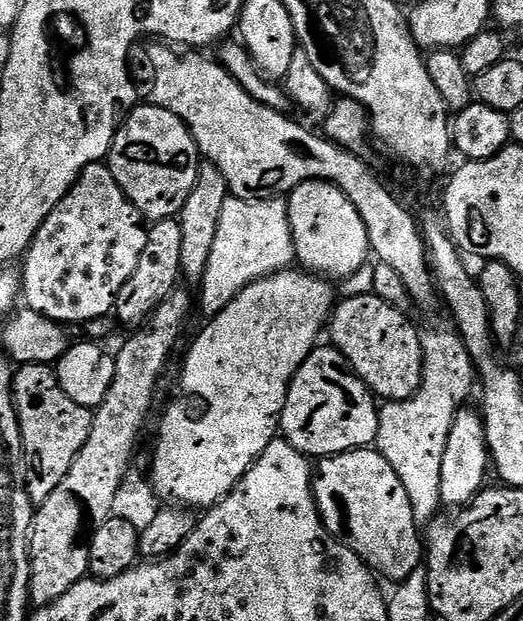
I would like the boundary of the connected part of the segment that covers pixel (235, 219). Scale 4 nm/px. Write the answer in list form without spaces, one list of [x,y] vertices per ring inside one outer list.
[[[230,196],[227,202],[223,202],[223,211],[219,213],[219,230],[215,234],[215,243],[211,245],[211,258],[207,258],[205,273],[199,281],[201,308],[206,312],[206,317],[218,316],[244,288],[251,286],[256,280],[262,280],[264,276],[271,276],[275,272],[292,269],[296,258],[289,206],[284,199],[240,200],[237,196]]]

